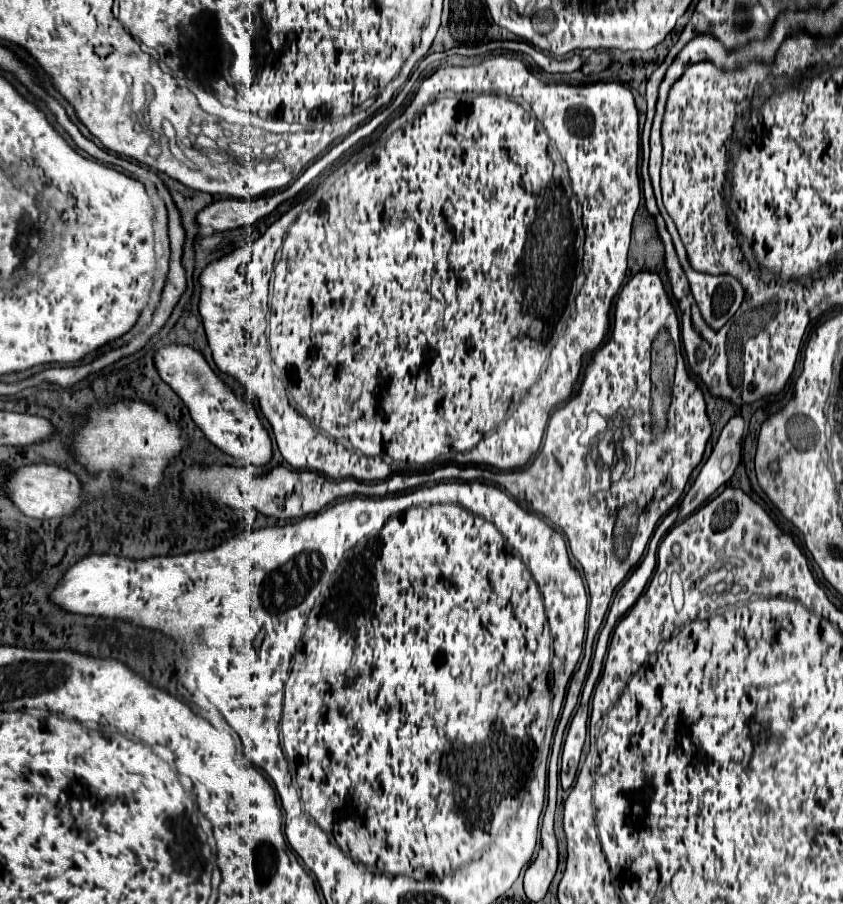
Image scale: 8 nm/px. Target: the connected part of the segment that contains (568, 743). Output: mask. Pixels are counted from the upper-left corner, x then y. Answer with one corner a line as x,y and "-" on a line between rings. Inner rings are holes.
585,692
581,694
581,708
577,704
573,718
569,722
569,730
567,730
567,738
563,744
563,760
561,760
561,786
565,790
571,788
575,774
577,774
577,766
579,766
579,758
581,758
581,748
585,744
585,734
587,734
587,702
589,702
591,694

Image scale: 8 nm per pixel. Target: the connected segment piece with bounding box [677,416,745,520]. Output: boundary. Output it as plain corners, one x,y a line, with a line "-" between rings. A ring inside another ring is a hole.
733,416
725,424
725,428
723,428
709,460
703,464
697,480
685,494
683,502
677,506
677,520
685,520
689,514
693,514
709,496
713,496
713,492
721,484
725,484
733,476
735,468
741,462
743,436
745,436
743,418

